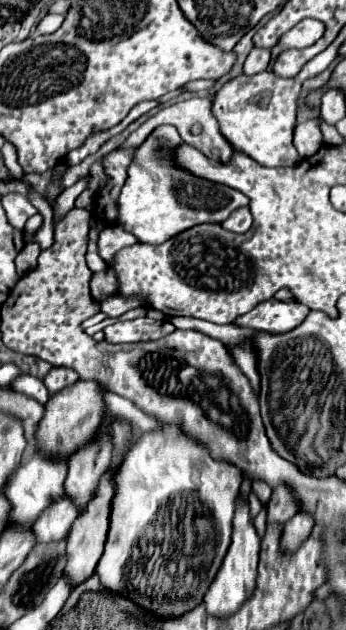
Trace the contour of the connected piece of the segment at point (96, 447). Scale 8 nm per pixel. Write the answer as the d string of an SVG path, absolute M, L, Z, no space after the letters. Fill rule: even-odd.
M98 438L98 442L88 442L68 456L68 478L64 486L80 510L92 498L100 476L108 470L112 450L110 438Z

